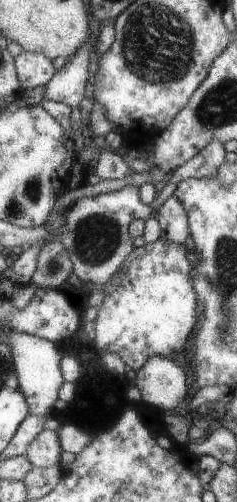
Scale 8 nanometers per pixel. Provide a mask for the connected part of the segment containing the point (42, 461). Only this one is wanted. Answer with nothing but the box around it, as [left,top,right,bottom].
[26,428,63,468]

